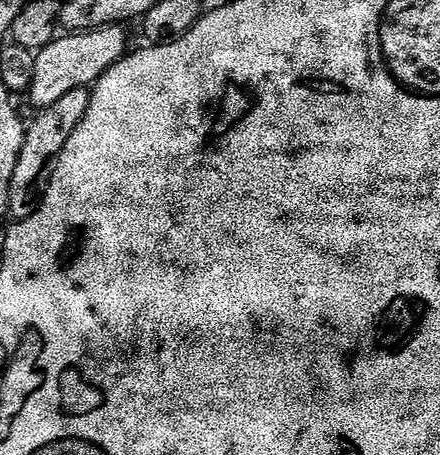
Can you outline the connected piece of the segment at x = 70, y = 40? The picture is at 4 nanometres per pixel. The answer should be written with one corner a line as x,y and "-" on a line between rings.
121,23
110,24
94,31
70,32
59,35
48,46
36,53
36,78
32,78
32,86
28,99
41,110
52,106
52,102
60,102
68,90
90,88
109,68
123,56
127,55
126,32

